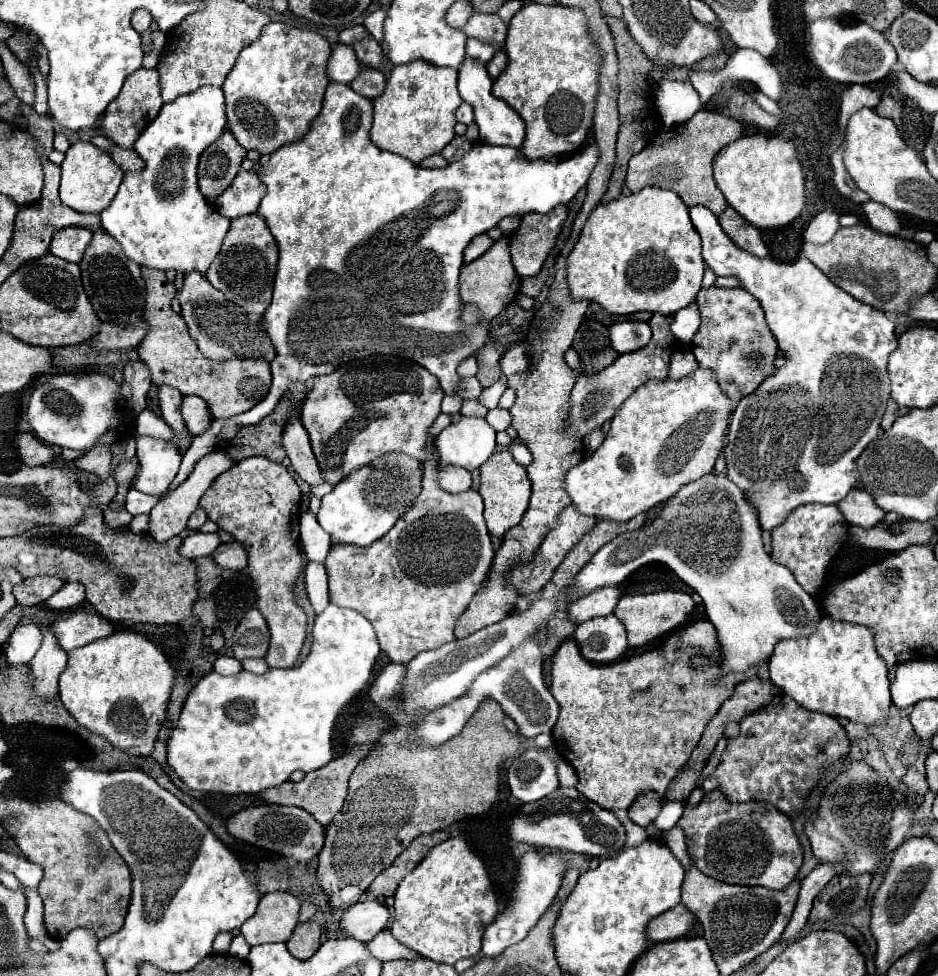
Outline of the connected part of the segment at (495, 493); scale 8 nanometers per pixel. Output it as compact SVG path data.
M507 448L495 452L495 454L483 464L483 468L479 468L479 472L481 472L479 494L481 494L483 500L485 500L485 522L487 522L487 526L489 526L491 536L495 536L499 542L503 542L505 532L523 520L523 514L525 514L527 506L529 506L531 482L529 482L529 478L527 478L525 466L517 464Z

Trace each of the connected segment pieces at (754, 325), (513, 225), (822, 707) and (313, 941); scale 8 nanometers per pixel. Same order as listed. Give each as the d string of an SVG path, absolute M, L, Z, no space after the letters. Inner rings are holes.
M701 288L697 296L701 314L701 328L691 342L691 350L697 356L701 368L715 372L723 392L739 402L753 394L759 384L775 372L777 344L773 332L765 324L763 308L745 288Z
M505 217L503 218L497 227L503 232L503 235L511 235L518 229L521 219L519 217Z
M821 618L811 636L781 640L769 660L775 686L783 688L799 706L835 718L849 718L865 726L885 724L891 708L887 664L877 654L873 632L865 626Z
M309 920L309 922L299 924L295 928L291 940L287 942L289 952L295 958L299 958L299 960L311 958L319 950L319 946L321 946L321 932L323 932L323 928L321 928L319 922Z

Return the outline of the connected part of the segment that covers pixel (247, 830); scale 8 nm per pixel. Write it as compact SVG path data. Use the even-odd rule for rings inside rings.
M265 804L241 810L235 814L235 818L229 820L227 830L243 842L265 848L269 852L277 852L285 858L295 858L299 862L309 862L323 848L323 826L309 812L295 806Z

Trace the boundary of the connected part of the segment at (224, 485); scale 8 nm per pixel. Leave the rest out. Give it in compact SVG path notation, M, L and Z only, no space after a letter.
M263 456L241 460L223 478L217 478L203 494L199 506L221 530L247 544L249 576L257 588L257 606L271 630L271 644L265 656L271 668L291 668L305 642L307 616L293 600L293 582L303 568L299 552L299 502L301 490L283 464Z

